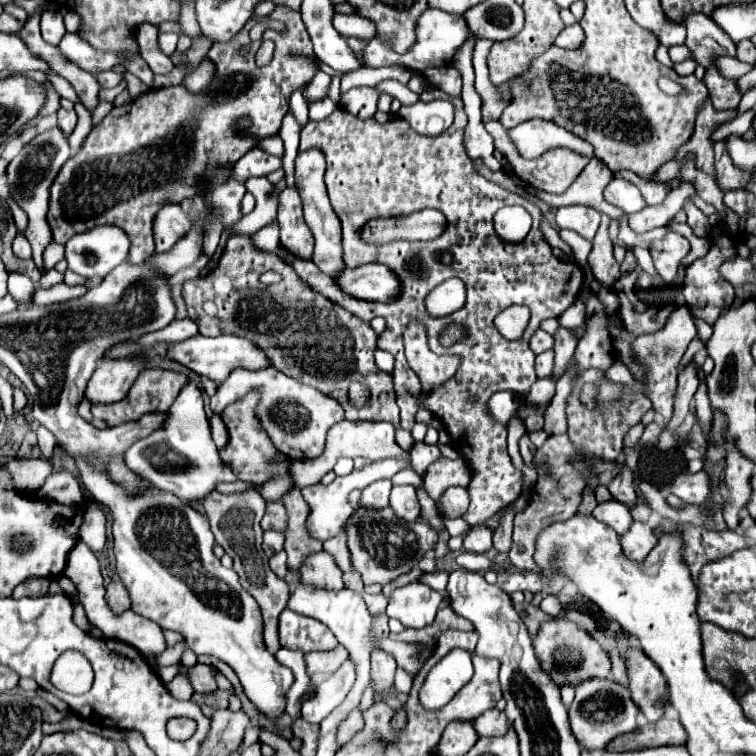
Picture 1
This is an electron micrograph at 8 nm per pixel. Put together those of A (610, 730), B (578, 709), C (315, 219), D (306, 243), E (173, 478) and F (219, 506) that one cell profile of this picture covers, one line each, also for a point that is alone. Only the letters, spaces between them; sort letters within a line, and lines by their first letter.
A B
C
D
E
F

